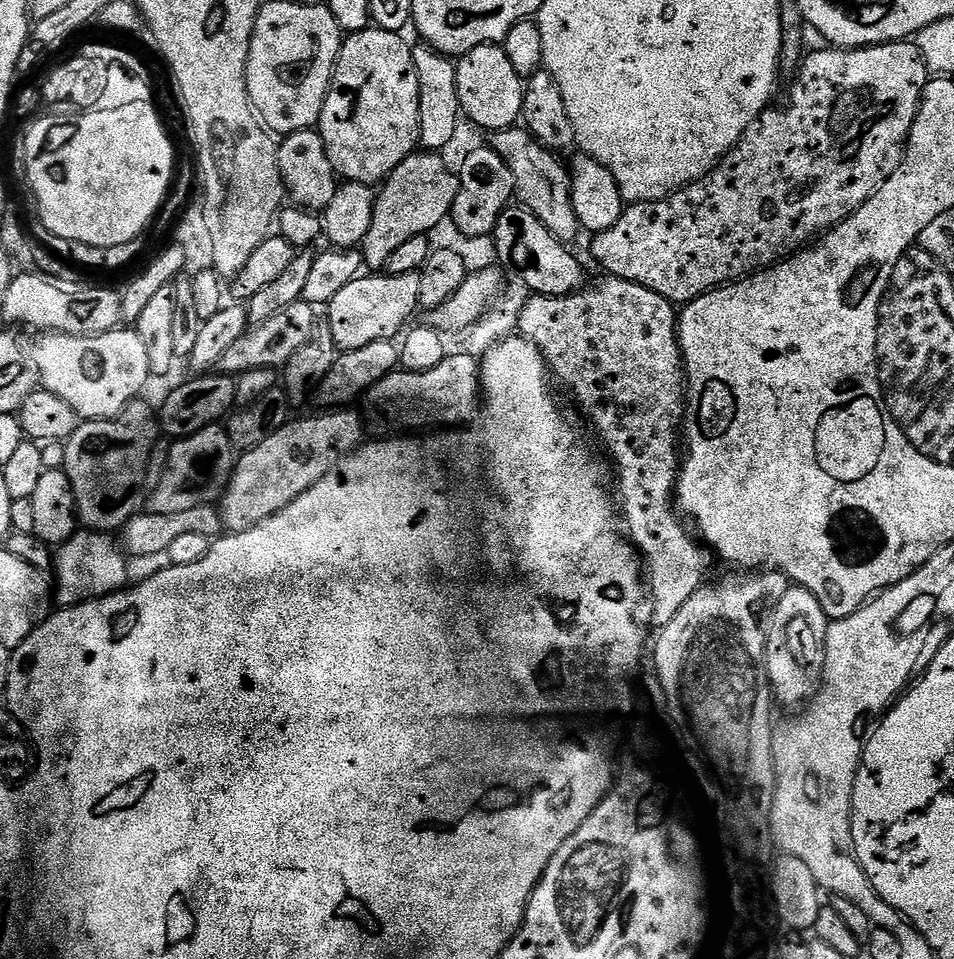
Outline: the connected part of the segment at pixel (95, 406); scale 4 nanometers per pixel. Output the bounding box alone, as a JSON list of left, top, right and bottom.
[35,326,150,420]

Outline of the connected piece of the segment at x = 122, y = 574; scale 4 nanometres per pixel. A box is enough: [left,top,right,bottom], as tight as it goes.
[54,530,128,608]

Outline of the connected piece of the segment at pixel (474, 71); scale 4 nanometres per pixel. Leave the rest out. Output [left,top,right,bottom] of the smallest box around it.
[456,44,525,133]

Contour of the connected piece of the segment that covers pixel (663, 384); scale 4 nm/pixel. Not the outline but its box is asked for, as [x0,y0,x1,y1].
[518,274,714,626]

